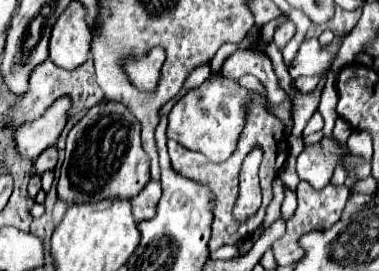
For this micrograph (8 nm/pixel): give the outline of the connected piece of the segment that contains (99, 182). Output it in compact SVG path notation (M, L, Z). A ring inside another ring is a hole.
M103 101L87 111L87 115L69 131L65 161L57 181L57 197L67 205L95 203L97 199L133 199L149 181L149 163L139 139L141 125L121 103Z

